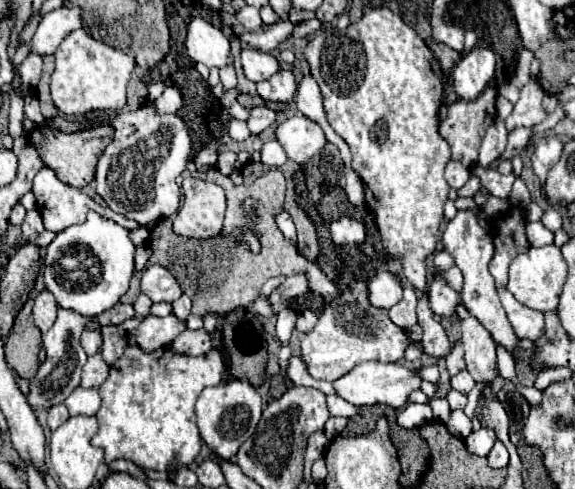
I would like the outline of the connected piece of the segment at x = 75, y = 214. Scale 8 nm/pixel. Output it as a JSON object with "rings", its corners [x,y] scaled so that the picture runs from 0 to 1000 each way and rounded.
{"rings":[[[73,342],[73,346],[66,350],[66,358],[59,362],[59,382],[56,382],[56,391],[59,391],[59,399],[63,399],[63,427],[73,436],[73,444],[77,444],[77,464],[80,464],[83,472],[108,472],[108,468],[122,464],[122,460],[146,456],[153,431],[167,431],[167,436],[174,436],[177,444],[195,448],[198,456],[205,456],[205,460],[212,460],[212,464],[219,464],[219,468],[240,468],[240,460],[233,460],[233,452],[219,452],[219,444],[198,436],[198,431],[188,427],[184,419],[167,419],[167,415],[163,415],[153,399],[146,399],[139,387],[108,374],[87,342]]]}

